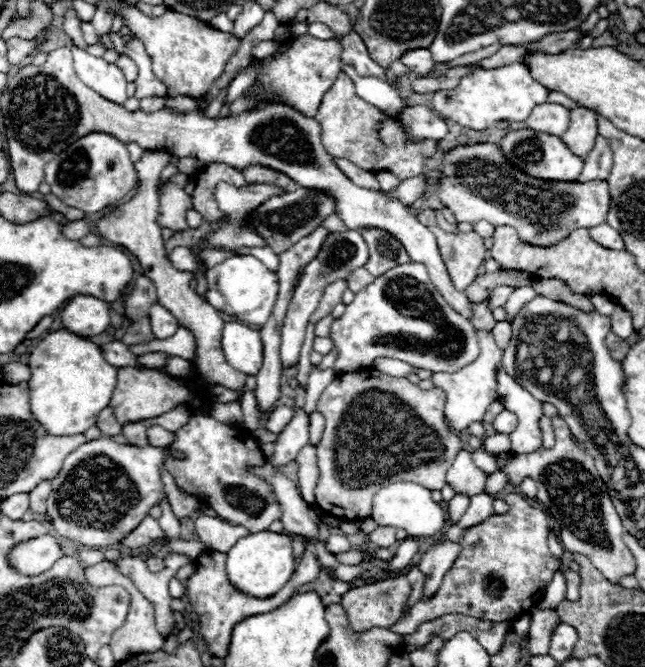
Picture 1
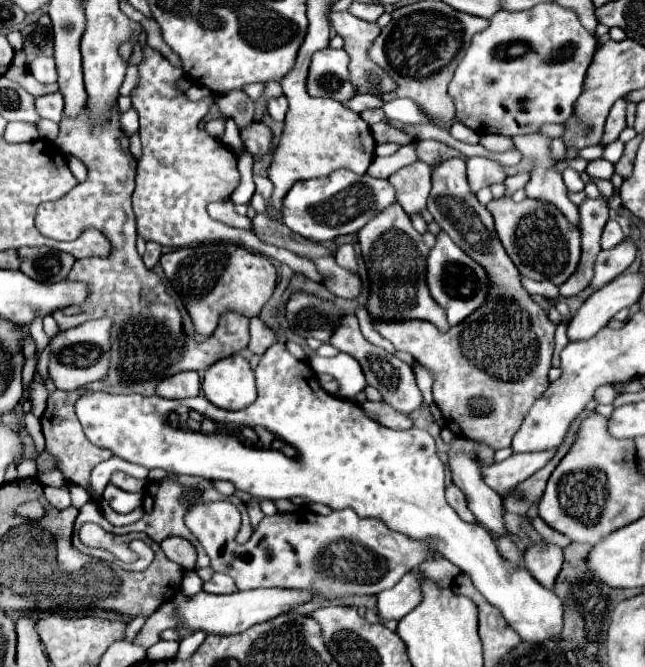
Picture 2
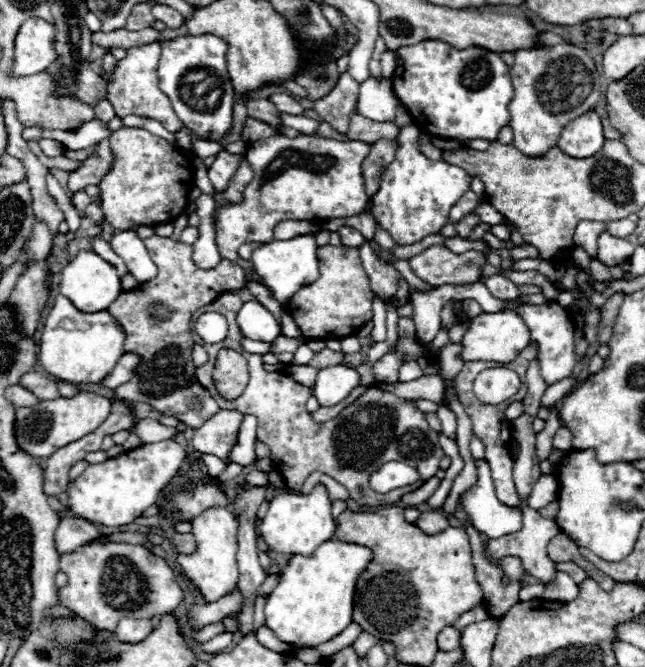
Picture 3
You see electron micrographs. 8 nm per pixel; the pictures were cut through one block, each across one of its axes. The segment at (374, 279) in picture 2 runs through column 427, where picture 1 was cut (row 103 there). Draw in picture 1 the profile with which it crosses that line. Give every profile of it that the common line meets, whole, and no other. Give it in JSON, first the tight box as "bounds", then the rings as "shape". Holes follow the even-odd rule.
{"bounds":[246,34,342,116],"shape":[[[304,34],[304,36],[296,38],[292,42],[292,46],[284,54],[280,54],[278,58],[256,58],[254,64],[262,62],[262,66],[258,70],[254,84],[258,84],[262,90],[246,102],[246,108],[256,106],[258,102],[284,102],[284,104],[300,110],[300,114],[304,114],[304,116],[314,116],[320,108],[322,96],[330,90],[330,86],[334,84],[334,80],[342,72],[342,58],[340,56],[342,56],[342,44],[338,40],[320,40],[320,38],[314,38],[310,34]]]}

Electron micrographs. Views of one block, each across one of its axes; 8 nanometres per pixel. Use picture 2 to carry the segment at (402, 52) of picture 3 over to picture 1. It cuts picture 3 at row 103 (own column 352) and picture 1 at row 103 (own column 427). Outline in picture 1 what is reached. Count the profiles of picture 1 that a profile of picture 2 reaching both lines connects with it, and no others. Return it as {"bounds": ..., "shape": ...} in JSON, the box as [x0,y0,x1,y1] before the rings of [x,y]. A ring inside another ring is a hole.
{"bounds":[432,62,548,130],"shape":[[[520,62],[500,68],[474,68],[468,72],[460,84],[452,90],[438,90],[432,96],[432,110],[444,118],[452,120],[464,128],[472,130],[486,130],[494,124],[506,120],[506,122],[522,122],[528,118],[528,114],[534,110],[534,106],[544,104],[548,96],[548,90],[540,86],[528,72],[528,68]]]}

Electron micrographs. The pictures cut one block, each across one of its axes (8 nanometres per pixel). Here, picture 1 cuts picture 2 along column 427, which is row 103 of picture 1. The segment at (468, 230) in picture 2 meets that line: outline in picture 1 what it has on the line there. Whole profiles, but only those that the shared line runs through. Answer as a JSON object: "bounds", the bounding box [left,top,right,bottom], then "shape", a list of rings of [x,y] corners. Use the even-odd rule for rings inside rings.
{"bounds":[314,72,436,180],"shape":[[[342,72],[334,86],[324,94],[318,114],[314,116],[322,128],[322,142],[328,154],[336,158],[348,158],[356,166],[378,172],[390,170],[398,180],[414,178],[422,174],[424,158],[436,152],[436,140],[424,140],[420,144],[404,144],[404,134],[396,118],[384,114],[382,110],[370,106],[354,92],[354,82]]]}

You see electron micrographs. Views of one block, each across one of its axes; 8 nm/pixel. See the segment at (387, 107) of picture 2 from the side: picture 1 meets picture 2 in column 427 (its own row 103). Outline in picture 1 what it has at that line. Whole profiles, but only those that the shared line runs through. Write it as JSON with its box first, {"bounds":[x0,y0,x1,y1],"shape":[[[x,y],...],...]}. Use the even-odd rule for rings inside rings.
{"bounds":[72,46,128,104],"shape":[[[76,46],[72,47],[72,54],[76,74],[86,86],[96,90],[102,98],[110,102],[124,104],[128,100],[126,78],[116,64],[110,64],[104,58],[96,58]]]}

